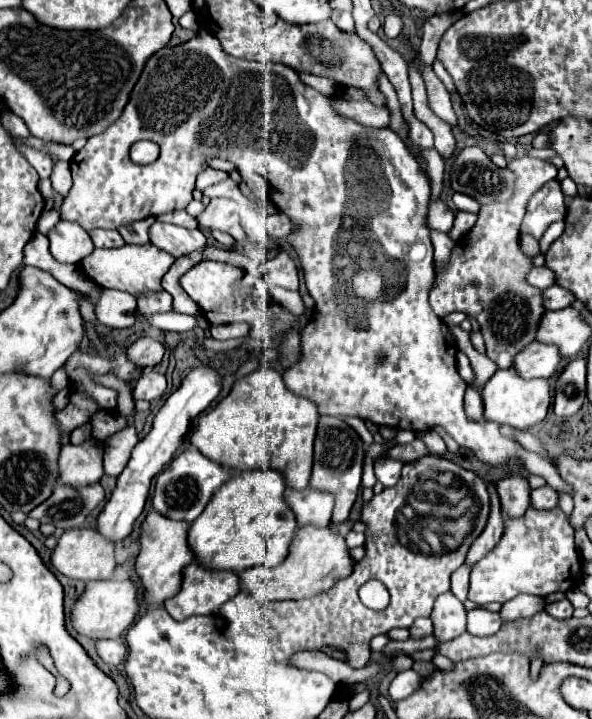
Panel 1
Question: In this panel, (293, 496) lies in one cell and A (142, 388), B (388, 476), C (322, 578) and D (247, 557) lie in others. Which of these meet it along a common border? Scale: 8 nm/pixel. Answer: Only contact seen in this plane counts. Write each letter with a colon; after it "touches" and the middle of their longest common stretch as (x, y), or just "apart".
A: apart
B: apart
C: touches (316, 525)
D: touches (289, 507)

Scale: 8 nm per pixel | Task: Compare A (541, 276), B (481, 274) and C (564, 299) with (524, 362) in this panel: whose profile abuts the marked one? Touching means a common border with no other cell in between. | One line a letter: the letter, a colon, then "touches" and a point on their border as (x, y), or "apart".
A: apart
B: touches (519, 352)
C: apart

